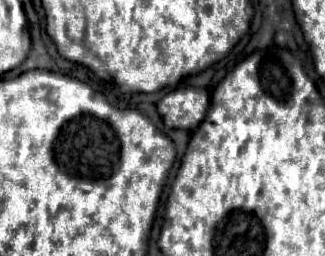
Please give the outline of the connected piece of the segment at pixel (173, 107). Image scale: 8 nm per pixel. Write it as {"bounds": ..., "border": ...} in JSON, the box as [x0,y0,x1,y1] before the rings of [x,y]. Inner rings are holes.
{"bounds":[157,88,209,130],"border":[[[177,88],[163,96],[157,110],[167,128],[195,130],[209,108],[209,92],[205,88]]]}

